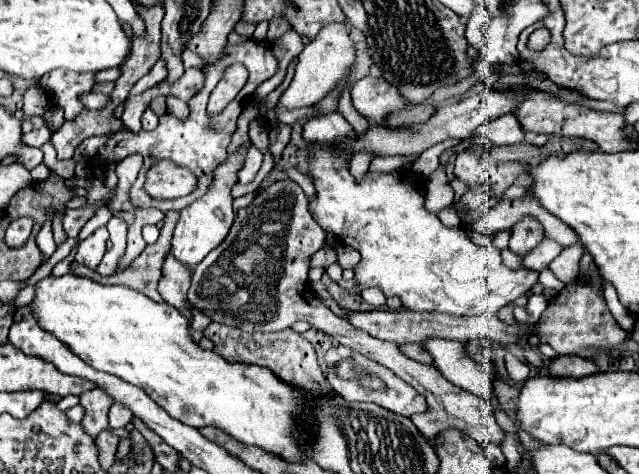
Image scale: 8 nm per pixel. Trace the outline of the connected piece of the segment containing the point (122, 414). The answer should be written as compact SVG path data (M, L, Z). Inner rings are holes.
M114 403L114 405L110 407L110 427L112 427L112 429L116 429L116 427L126 427L132 419L134 419L134 413L132 413L126 405Z

